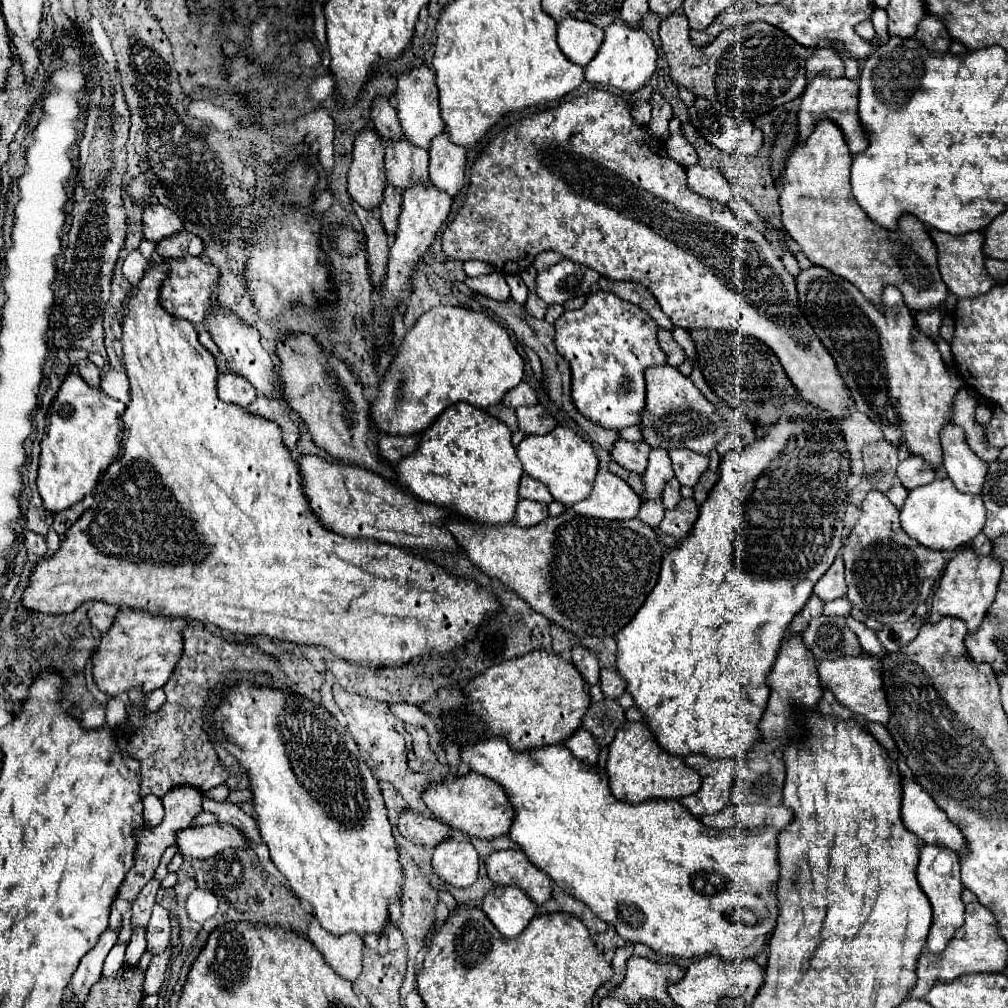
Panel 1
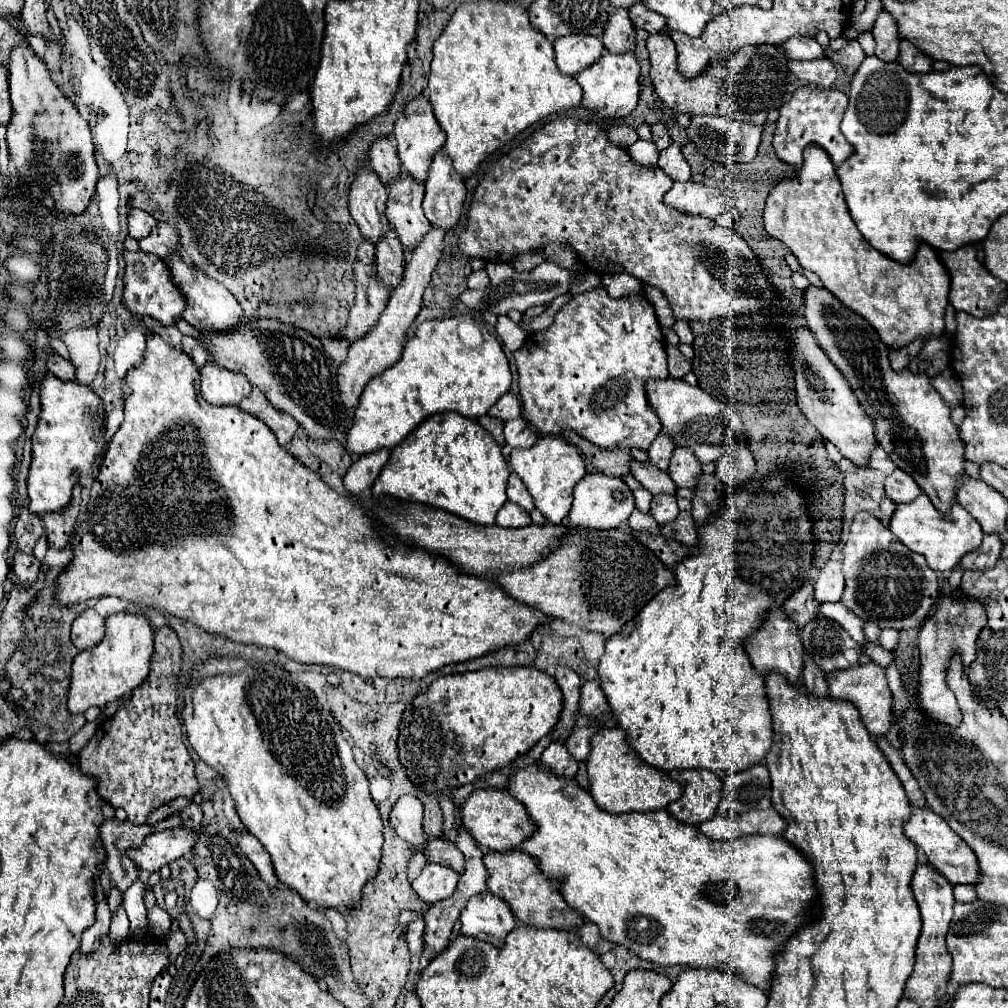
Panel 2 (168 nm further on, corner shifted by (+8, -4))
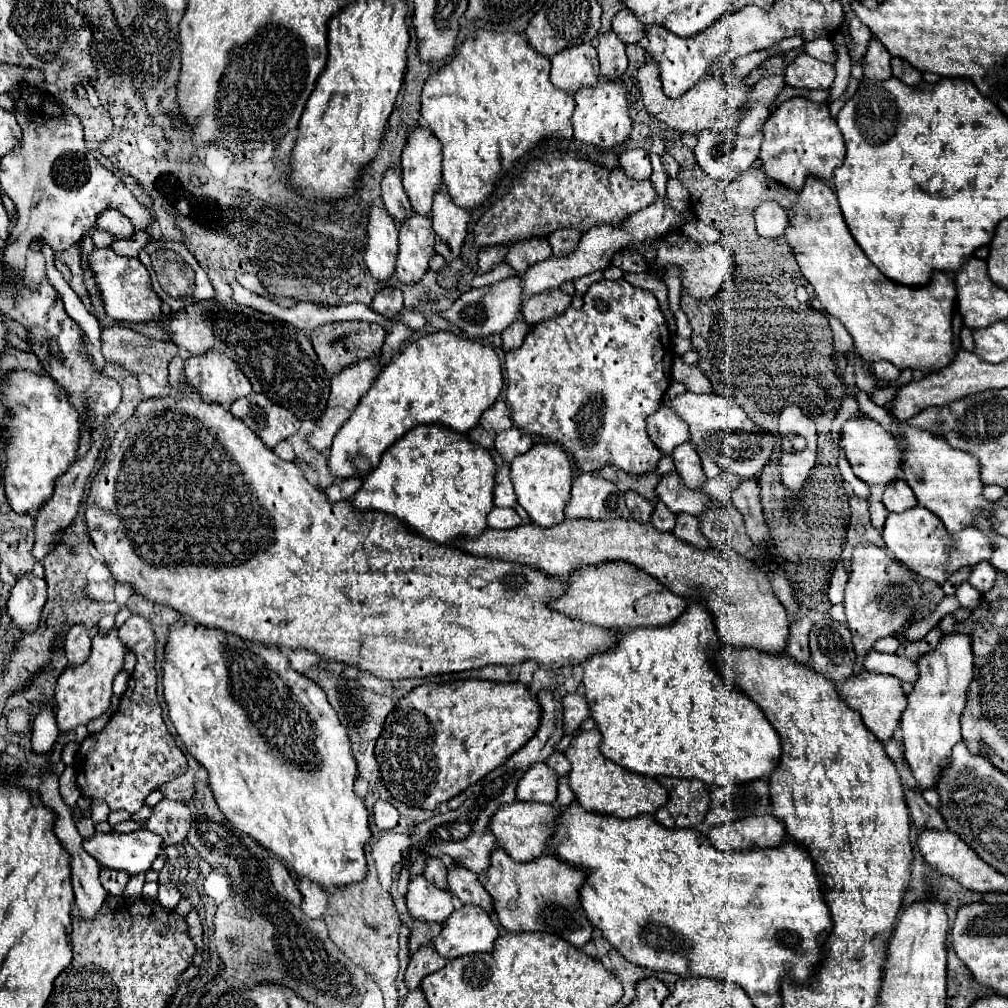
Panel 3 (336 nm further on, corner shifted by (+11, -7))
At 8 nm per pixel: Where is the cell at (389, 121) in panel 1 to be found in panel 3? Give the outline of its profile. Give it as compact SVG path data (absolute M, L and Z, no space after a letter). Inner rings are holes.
M387 169L381 181L381 199L383 205L387 207L387 211L391 213L391 217L395 217L395 221L403 221L403 217L407 217L407 209L411 209L409 199L403 191L401 185L401 175L397 169Z

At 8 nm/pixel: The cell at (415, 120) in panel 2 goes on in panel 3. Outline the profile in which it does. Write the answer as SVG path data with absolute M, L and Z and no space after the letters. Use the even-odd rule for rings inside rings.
M417 125L409 137L407 143L403 147L403 155L401 155L401 177L403 177L403 187L405 193L411 201L411 207L417 213L429 213L431 211L431 197L435 193L435 189L439 189L439 185L443 183L441 177L441 141L437 141L431 133L431 129Z

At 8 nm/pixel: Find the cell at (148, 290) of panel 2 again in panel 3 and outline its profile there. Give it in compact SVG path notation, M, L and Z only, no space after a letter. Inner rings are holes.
M107 247L107 249L95 249L93 255L89 257L89 265L95 271L97 285L105 301L105 311L111 319L121 321L121 323L159 321L163 299L157 297L157 293L153 291L151 277L139 259L121 257L113 249Z

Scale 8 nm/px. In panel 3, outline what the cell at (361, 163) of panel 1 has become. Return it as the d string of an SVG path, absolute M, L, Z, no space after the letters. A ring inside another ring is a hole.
M371 205L367 217L367 245L365 265L379 281L387 281L395 269L397 257L397 227L393 217L381 207Z

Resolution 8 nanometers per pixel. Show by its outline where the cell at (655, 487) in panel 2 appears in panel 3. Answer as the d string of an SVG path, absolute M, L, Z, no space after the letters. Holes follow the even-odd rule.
M673 471L673 473L667 473L661 477L657 489L657 501L665 503L669 507L669 511L673 513L691 513L691 515L701 515L703 509L709 505L709 497L703 495L701 491L693 491L693 489L687 489L681 481L679 481L679 475Z

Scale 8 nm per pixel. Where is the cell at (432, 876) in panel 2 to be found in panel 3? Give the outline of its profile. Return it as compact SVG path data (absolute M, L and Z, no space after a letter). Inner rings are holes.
M417 875L409 883L407 891L409 913L427 923L441 923L453 913L451 893L427 881L423 875Z

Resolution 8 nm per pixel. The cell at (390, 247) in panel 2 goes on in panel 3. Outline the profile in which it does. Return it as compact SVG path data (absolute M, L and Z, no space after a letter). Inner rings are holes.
M381 287L377 295L373 297L371 309L385 315L385 317L395 317L403 309L403 295L401 289L397 287Z

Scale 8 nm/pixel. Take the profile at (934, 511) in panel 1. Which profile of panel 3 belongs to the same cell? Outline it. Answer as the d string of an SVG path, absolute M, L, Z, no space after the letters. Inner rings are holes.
M921 505L903 513L889 513L883 527L883 541L897 561L911 567L919 577L931 579L939 585L943 585L953 571L991 559L991 543L983 537L983 533L979 533L979 529L965 527L957 535L951 535L939 517Z

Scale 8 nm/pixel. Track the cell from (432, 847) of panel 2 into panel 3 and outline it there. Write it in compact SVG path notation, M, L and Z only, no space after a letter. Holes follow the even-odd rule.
M453 863L453 867L447 869L447 885L449 891L459 897L463 903L473 903L483 907L485 911L493 911L493 903L489 893L483 889L483 885L479 883L477 875L471 873L469 869L461 867L459 863Z

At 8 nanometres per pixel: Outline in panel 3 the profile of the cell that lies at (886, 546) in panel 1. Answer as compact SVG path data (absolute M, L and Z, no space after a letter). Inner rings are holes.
M859 541L855 545L843 605L859 659L863 659L863 655L873 647L877 639L895 635L911 621L917 621L917 615L921 611L923 591L913 575L915 573L907 565L891 557L885 551L885 547L879 547L869 541Z

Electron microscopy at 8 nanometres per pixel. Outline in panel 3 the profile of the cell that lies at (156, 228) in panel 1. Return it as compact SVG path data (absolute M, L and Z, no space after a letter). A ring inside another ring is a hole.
M107 209L107 213L101 213L97 221L97 229L111 231L117 239L129 239L135 233L133 223L117 209Z

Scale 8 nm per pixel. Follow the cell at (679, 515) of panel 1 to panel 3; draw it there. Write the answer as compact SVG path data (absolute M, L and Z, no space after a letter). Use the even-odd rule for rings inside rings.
M677 513L677 525L675 525L673 533L675 533L677 539L681 539L681 541L685 541L689 545L695 545L699 549L707 549L709 547L709 541L699 531L699 519L695 515Z

